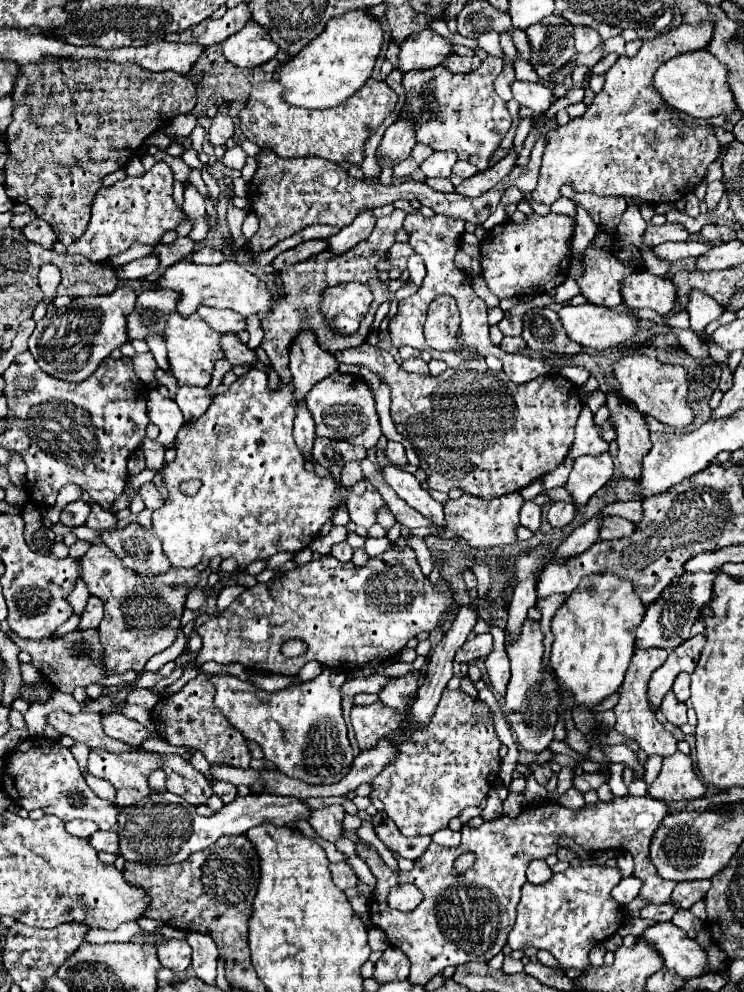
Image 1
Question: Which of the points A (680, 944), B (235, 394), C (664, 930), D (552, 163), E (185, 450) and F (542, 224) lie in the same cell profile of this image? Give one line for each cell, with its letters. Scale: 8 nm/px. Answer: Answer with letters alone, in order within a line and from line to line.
A C
B E
D
F

